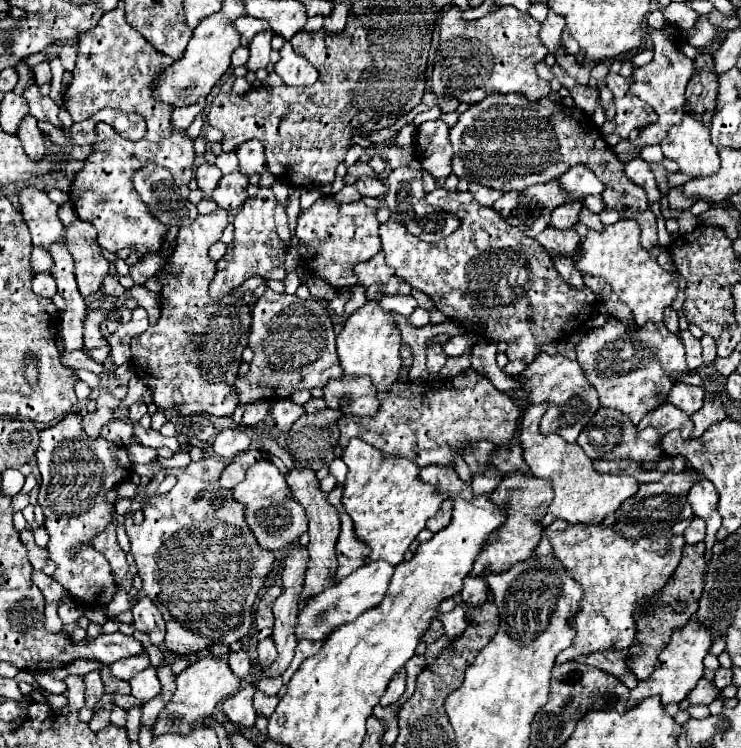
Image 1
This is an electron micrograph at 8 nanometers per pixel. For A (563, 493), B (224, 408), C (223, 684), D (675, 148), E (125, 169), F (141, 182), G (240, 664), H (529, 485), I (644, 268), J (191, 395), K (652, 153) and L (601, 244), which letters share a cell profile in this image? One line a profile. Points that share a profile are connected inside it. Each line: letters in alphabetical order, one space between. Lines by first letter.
A
B J
C
D
E
F
G
H
I L
K

